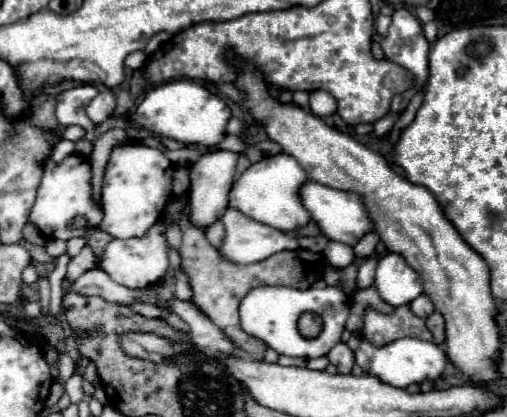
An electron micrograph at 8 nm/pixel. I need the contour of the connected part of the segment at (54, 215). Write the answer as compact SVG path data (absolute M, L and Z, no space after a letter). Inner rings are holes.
M70 154L62 162L54 162L52 158L44 160L44 174L38 186L36 202L30 212L30 224L34 224L46 238L70 240L74 236L84 236L86 228L96 228L102 220L102 210L92 202L90 190L90 160L82 154ZM82 216L86 218L86 226L72 228L74 220Z

